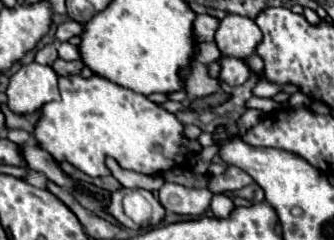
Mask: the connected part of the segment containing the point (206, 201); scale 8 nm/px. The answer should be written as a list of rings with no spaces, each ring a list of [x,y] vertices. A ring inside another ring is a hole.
[[[167,183],[158,191],[159,201],[168,210],[180,216],[202,216],[210,208],[210,190],[186,188],[180,184]]]

